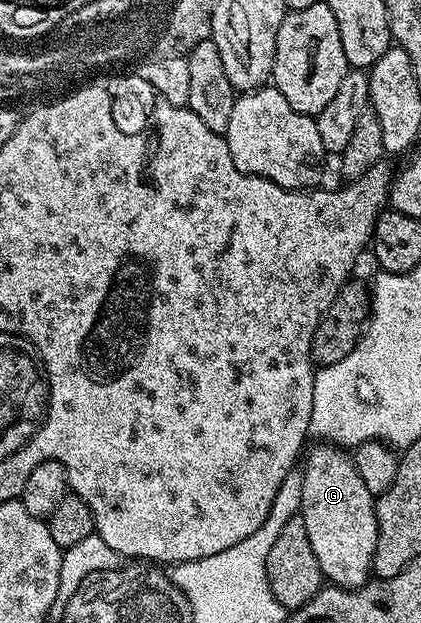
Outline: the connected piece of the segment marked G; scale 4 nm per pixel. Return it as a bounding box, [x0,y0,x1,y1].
[299,445,377,589]

